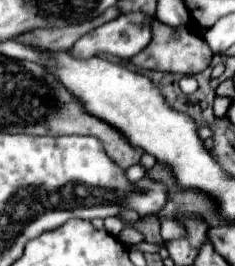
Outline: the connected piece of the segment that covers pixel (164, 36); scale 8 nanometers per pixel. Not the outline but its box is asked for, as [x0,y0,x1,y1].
[130,22,212,74]

